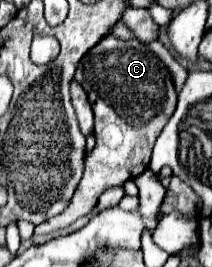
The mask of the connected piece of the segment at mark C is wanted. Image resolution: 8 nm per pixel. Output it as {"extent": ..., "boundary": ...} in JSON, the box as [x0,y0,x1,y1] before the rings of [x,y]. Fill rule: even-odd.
{"extent":[36,36,178,234],"boundary":[[[106,36],[82,58],[76,70],[76,82],[82,84],[94,108],[96,148],[86,154],[86,170],[68,208],[60,216],[36,226],[36,234],[50,234],[70,226],[96,208],[104,190],[122,186],[126,180],[134,180],[142,174],[148,168],[152,146],[160,130],[176,108],[178,94],[168,68],[136,38],[124,42],[116,36]]]}

